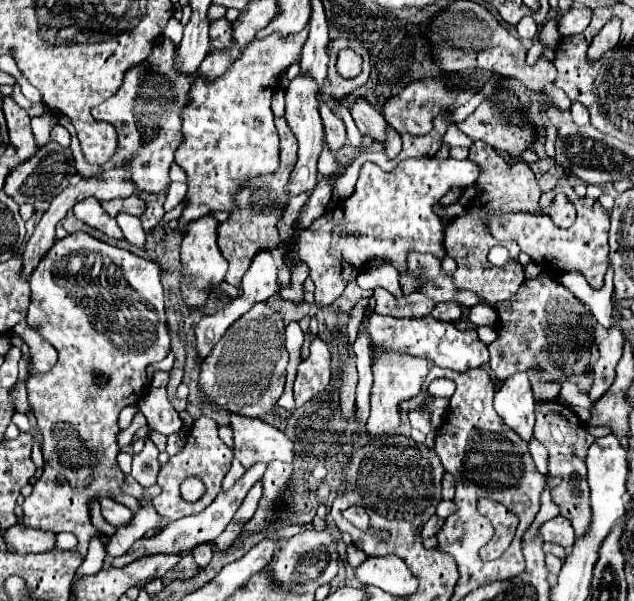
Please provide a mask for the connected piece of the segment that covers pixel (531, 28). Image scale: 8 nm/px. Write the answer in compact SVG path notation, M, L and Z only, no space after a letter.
M524 17L524 19L516 25L516 31L518 31L518 37L520 37L520 39L534 39L536 33L538 33L538 25L534 23L532 17Z

